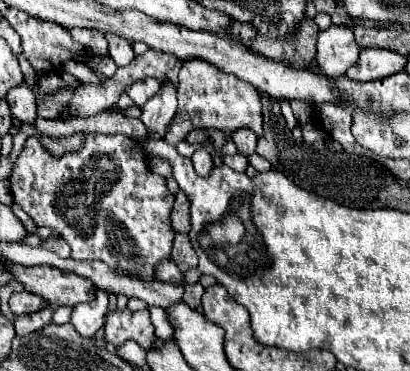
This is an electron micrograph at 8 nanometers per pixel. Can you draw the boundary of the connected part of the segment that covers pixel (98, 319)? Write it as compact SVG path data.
M96 290L96 296L90 303L80 303L72 308L70 324L82 336L95 338L96 333L104 326L104 316L108 312L108 292Z

